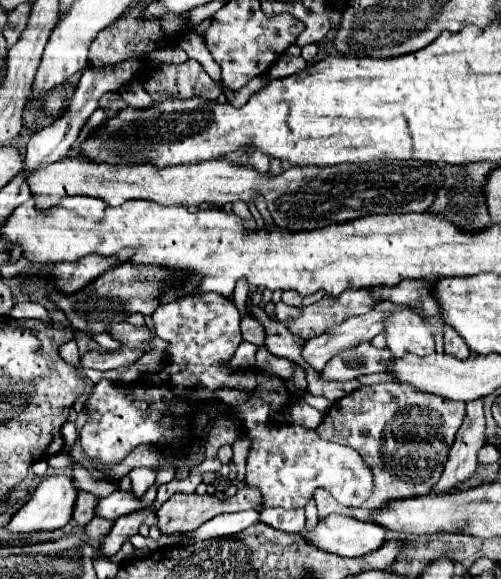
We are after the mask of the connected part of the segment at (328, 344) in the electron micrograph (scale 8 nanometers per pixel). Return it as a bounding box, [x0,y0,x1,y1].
[304,310,386,370]

